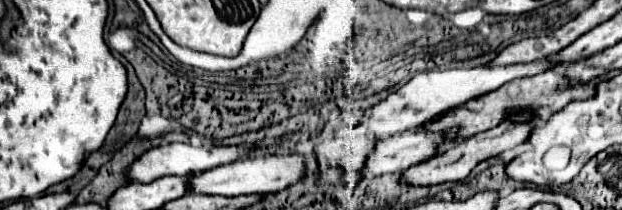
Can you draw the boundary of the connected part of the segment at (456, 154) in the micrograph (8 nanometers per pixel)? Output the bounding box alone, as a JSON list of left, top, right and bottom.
[402,118,540,186]

